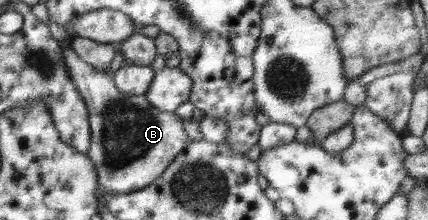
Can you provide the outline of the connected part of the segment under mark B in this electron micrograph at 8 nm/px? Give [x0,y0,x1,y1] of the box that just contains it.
[60,43,186,195]

